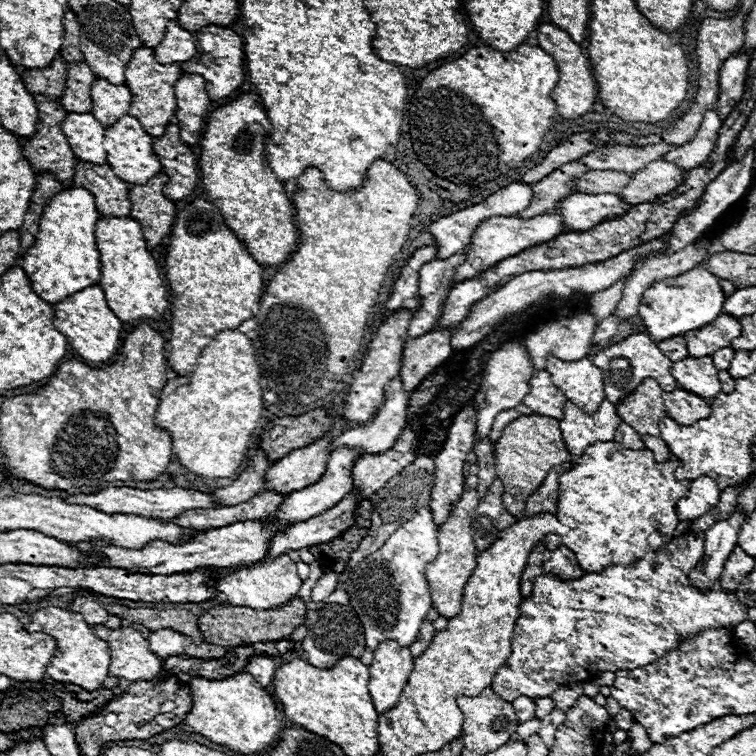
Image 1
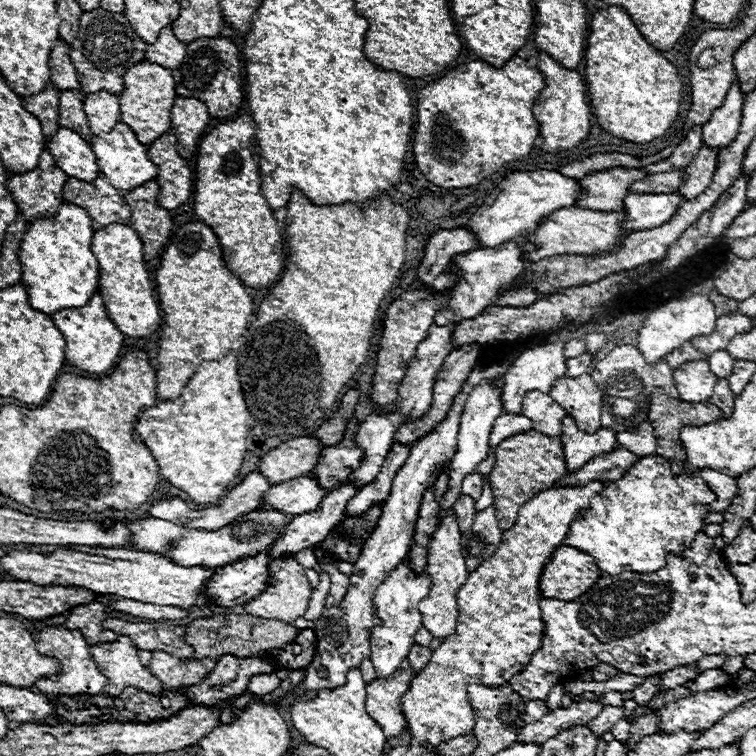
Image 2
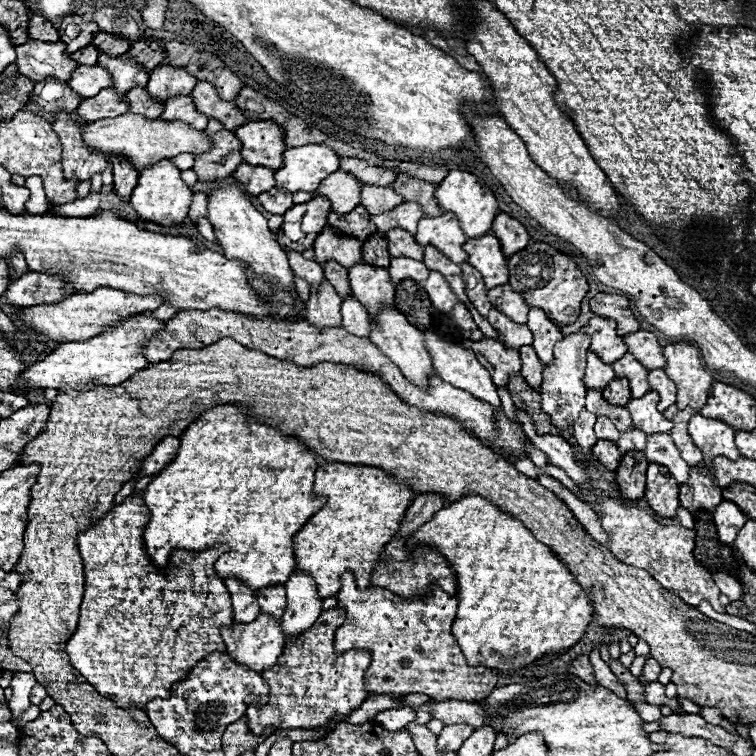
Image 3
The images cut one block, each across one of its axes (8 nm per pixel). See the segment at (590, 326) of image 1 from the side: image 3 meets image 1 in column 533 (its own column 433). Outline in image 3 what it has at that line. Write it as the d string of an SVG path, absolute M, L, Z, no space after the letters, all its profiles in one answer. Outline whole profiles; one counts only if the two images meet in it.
M426 330L426 346L428 346L428 352L432 356L434 370L436 370L436 374L444 382L448 382L448 384L452 384L452 386L456 386L456 388L472 394L476 400L482 400L482 402L490 404L496 412L500 410L500 398L498 398L496 386L494 386L494 382L490 378L490 372L478 362L478 358L474 356L474 352L470 348L448 344L440 336L436 336L432 330Z

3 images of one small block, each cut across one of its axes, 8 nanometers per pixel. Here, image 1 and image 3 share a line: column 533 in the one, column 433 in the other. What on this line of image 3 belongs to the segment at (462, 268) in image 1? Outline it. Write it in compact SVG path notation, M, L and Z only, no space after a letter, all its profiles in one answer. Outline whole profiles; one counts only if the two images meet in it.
M442 214L438 218L420 220L418 232L414 238L420 246L432 244L438 252L444 252L444 256L448 256L448 260L456 264L464 264L468 258L468 254L462 250L462 244L468 238L460 230L460 224L456 216L452 214Z

